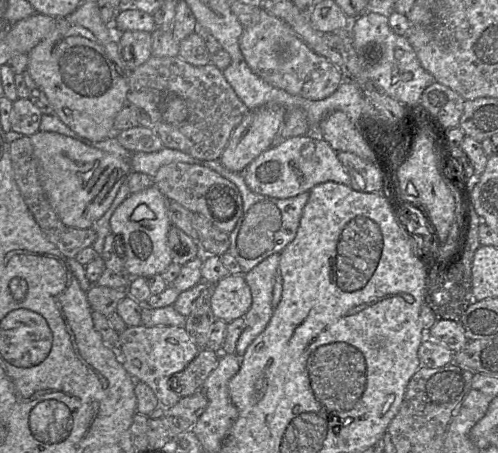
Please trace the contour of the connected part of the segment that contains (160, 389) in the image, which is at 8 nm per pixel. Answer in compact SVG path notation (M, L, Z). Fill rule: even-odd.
M144 325L128 327L119 334L118 354L126 371L146 383L158 399L159 406L170 408L182 397L170 387L170 377L182 371L201 348L193 341L183 326Z

